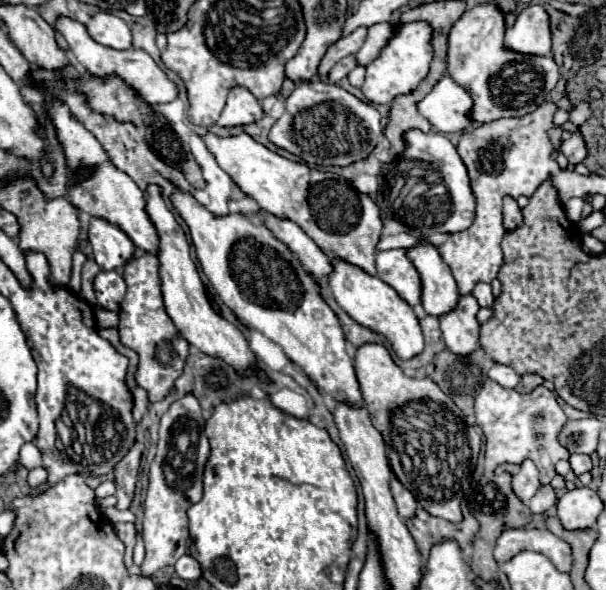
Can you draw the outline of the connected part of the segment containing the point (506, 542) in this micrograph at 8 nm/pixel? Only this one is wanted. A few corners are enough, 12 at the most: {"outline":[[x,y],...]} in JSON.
{"outline":[[508,529],[494,559],[522,549],[546,555],[562,573],[572,565],[570,545],[548,529]]}

